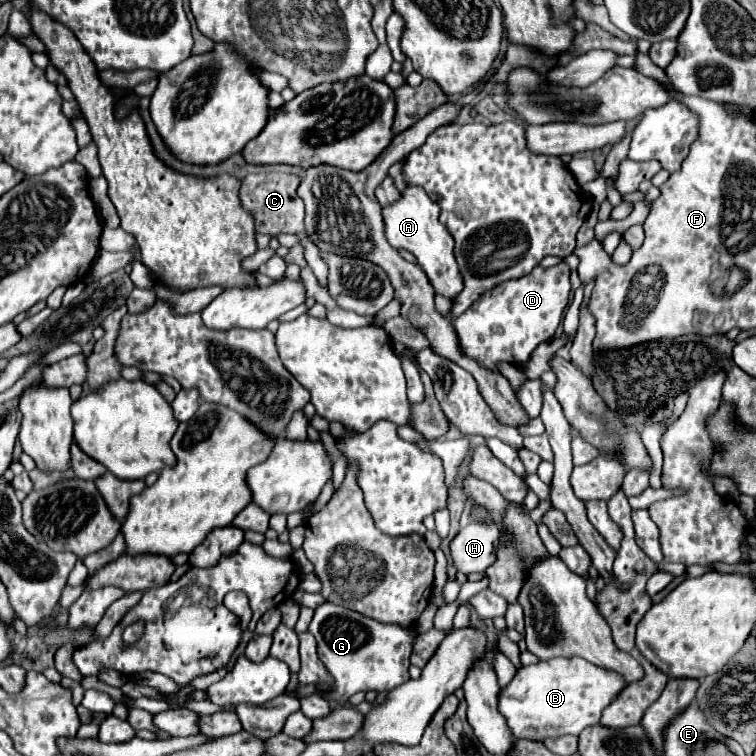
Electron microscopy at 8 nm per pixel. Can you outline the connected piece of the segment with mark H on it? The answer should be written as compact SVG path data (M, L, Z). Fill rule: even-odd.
M471 522L449 542L449 554L457 572L485 572L495 560L497 544L499 532L495 526L481 526Z

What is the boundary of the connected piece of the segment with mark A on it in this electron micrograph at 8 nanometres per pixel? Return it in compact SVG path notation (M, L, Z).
M407 186L399 202L383 208L383 220L385 220L387 242L393 248L409 250L417 258L417 264L427 274L431 286L435 288L435 294L441 294L451 300L457 298L463 290L463 276L457 268L457 260L453 254L453 236L439 222L439 208L425 194L425 190L417 186Z

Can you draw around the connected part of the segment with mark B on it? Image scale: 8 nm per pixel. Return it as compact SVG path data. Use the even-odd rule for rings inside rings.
M555 658L547 662L537 662L531 666L523 666L517 670L511 684L499 692L499 712L507 718L507 724L517 740L543 740L557 738L565 734L581 734L587 726L599 724L603 710L627 688L627 682L621 674L611 672L601 666L593 666L581 658Z

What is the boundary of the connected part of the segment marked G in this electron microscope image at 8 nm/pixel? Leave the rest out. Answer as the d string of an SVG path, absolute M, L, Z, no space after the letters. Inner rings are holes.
M323 602L321 606L315 608L309 632L317 640L319 658L321 662L325 662L325 668L331 674L333 684L327 692L323 690L321 694L314 686L298 685L296 691L298 699L318 693L329 702L345 704L349 696L353 696L355 692L369 692L369 690L385 692L409 680L409 656L415 642L411 626L383 624L355 610Z

